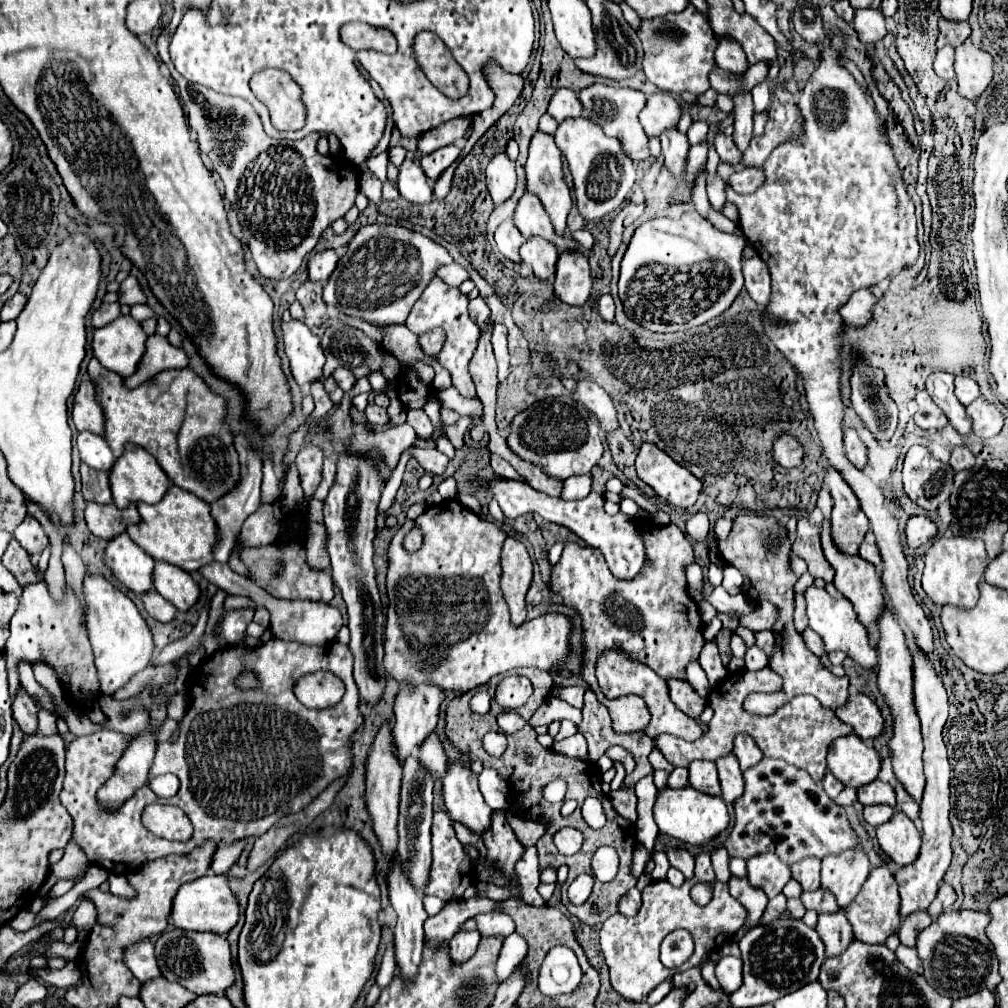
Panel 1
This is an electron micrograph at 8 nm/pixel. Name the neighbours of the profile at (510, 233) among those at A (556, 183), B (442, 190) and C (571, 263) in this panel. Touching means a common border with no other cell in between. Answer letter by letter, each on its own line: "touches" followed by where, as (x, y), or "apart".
A: apart
B: apart
C: apart

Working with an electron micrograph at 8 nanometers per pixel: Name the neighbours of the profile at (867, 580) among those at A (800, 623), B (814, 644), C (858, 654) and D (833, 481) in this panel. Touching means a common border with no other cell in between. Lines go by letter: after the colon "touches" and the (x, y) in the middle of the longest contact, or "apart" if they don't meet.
A: apart
B: apart
C: touches (856, 615)
D: touches (835, 545)

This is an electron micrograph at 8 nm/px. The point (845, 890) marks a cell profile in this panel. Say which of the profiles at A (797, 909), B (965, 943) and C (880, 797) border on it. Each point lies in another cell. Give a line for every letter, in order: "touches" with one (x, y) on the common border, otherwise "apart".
A: apart
B: apart
C: apart

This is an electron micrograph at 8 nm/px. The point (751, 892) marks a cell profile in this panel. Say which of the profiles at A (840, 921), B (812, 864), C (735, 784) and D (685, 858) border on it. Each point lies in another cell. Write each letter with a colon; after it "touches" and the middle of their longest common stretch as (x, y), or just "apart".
A: apart
B: apart
C: apart
D: apart

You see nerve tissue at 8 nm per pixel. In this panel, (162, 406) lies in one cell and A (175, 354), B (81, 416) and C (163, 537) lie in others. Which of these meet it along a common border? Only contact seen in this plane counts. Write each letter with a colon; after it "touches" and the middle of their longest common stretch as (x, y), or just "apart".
A: touches (152, 376)
B: touches (99, 402)
C: touches (192, 493)

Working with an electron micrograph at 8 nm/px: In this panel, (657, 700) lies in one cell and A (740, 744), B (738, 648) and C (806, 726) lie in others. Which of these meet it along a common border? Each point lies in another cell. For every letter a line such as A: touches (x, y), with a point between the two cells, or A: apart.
A: apart
B: apart
C: touches (679, 737)

